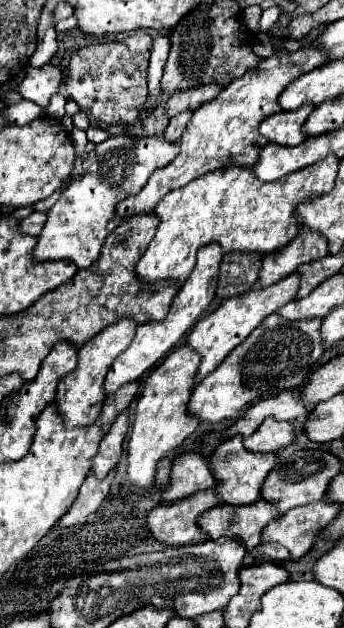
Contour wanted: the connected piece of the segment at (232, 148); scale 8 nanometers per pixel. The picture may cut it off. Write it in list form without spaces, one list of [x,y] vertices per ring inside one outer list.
[[[312,43],[292,53],[282,49],[274,51],[272,57],[264,59],[256,69],[252,69],[252,73],[240,77],[240,81],[232,81],[232,85],[226,85],[216,99],[200,105],[200,109],[194,111],[188,127],[182,133],[180,153],[176,155],[176,159],[166,167],[154,171],[138,195],[132,195],[118,203],[116,213],[120,217],[150,213],[166,193],[170,193],[176,187],[188,185],[192,179],[202,177],[208,171],[216,171],[232,163],[252,167],[256,163],[256,157],[260,155],[260,149],[268,143],[264,141],[264,137],[260,137],[258,125],[268,115],[280,111],[278,97],[296,77],[320,67],[322,63],[324,53],[320,53],[320,49],[312,49]]]

